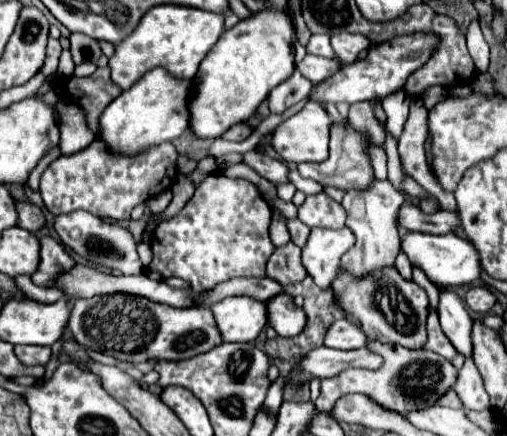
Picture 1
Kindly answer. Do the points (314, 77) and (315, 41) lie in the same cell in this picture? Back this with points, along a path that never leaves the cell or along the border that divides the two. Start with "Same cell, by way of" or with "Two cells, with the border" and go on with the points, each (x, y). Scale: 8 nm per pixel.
Two cells, with the border (307, 53), (315, 54), (316, 56), (323, 56), (326, 58), (334, 58)

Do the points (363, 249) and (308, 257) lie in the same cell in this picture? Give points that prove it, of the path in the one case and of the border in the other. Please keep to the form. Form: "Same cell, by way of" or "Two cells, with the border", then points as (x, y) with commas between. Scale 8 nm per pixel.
Two cells, with the border (340, 270), (342, 256), (345, 256), (350, 251), (350, 248), (352, 248), (356, 241), (353, 232), (349, 231), (349, 228), (345, 225)

